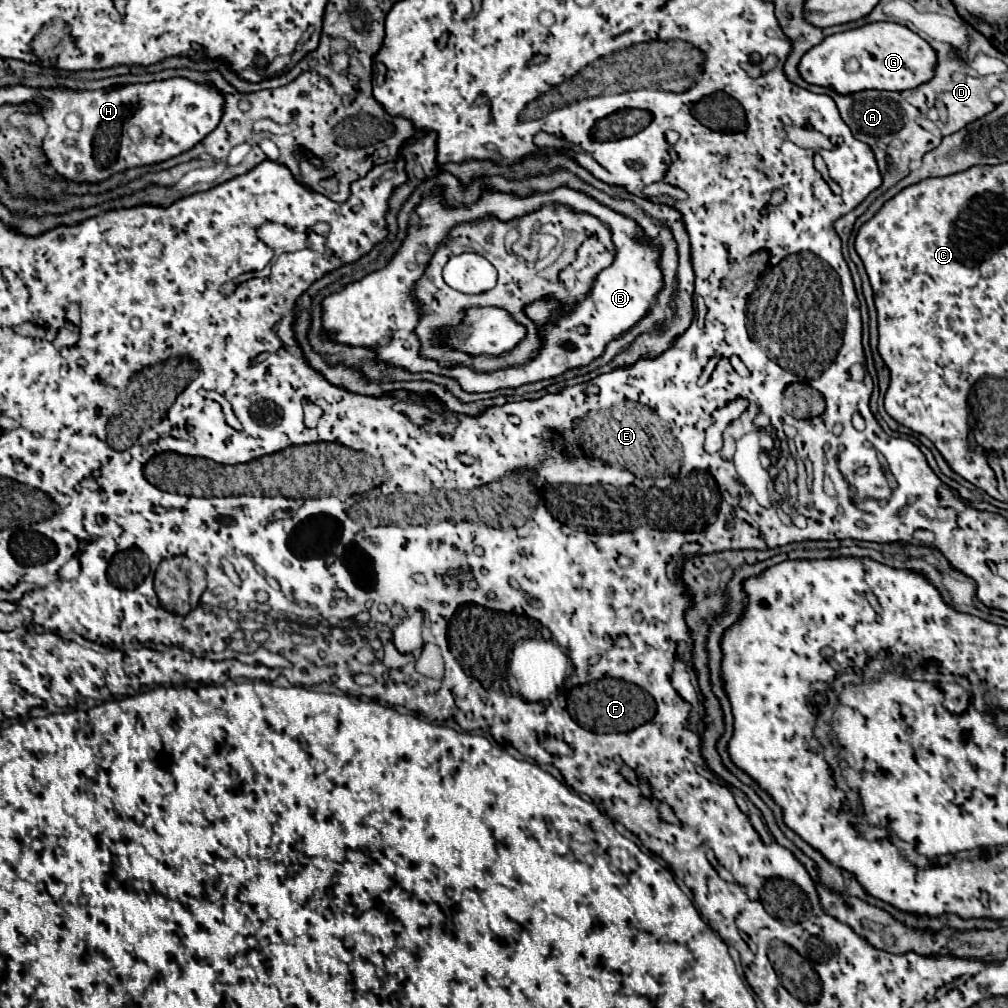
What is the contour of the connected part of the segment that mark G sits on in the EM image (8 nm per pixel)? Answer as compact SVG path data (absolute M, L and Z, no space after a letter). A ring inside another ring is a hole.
M873 22L855 30L827 36L821 44L813 46L799 62L799 72L809 84L833 88L839 94L861 90L909 90L929 82L935 76L937 52L919 34L903 24ZM857 60L859 70L847 70L847 62Z

